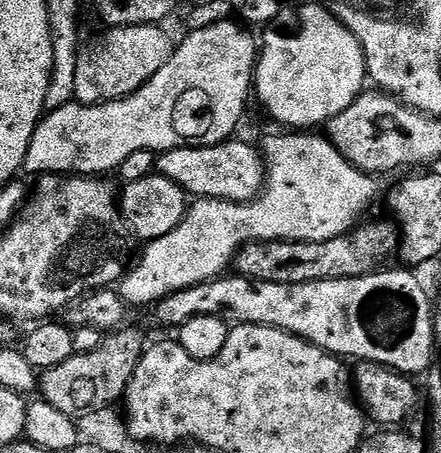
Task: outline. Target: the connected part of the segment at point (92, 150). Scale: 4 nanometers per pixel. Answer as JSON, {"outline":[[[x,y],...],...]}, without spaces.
{"outline":[[[235,19],[232,20],[220,20],[217,24],[208,24],[205,28],[190,33],[181,44],[179,41],[175,45],[172,56],[160,67],[158,74],[154,74],[154,78],[150,78],[138,91],[130,96],[123,96],[120,100],[106,100],[103,104],[73,102],[49,111],[36,127],[36,133],[30,142],[28,153],[24,159],[23,171],[25,173],[36,172],[35,174],[79,174],[99,177],[101,174],[115,173],[122,166],[122,162],[126,162],[126,158],[130,158],[130,154],[138,154],[139,152],[159,154],[168,152],[172,148],[205,148],[215,144],[225,144],[228,140],[233,139],[237,135],[236,127],[239,126],[240,119],[244,116],[244,107],[248,104],[248,91],[251,93],[254,88],[254,69],[258,64],[258,40],[257,37],[255,40],[248,33],[251,31],[243,23],[237,22]]]}

